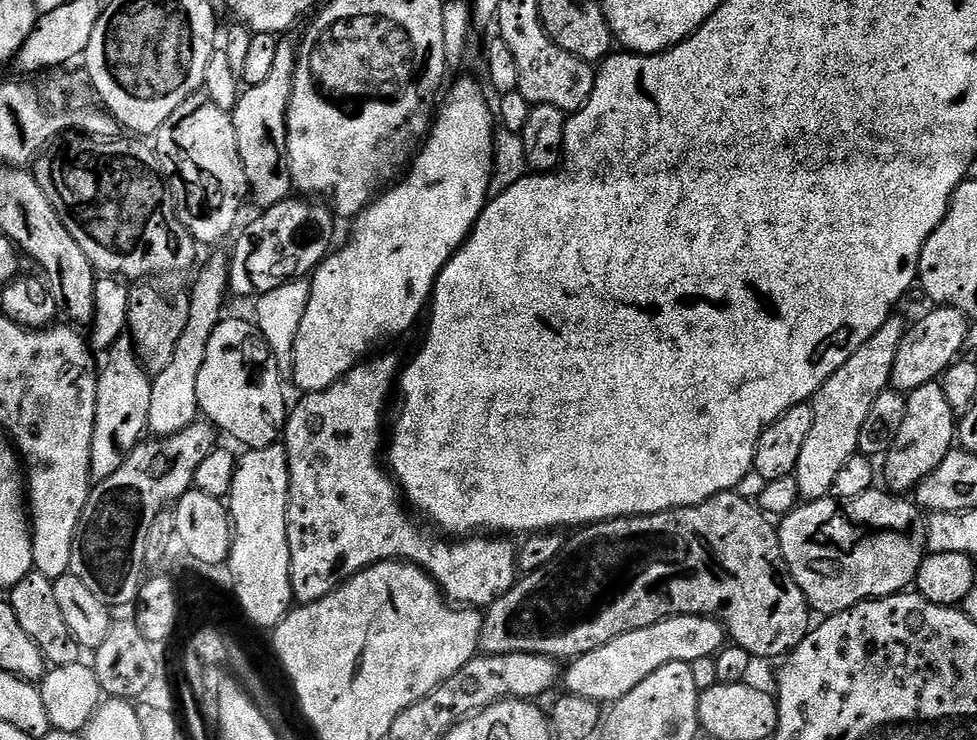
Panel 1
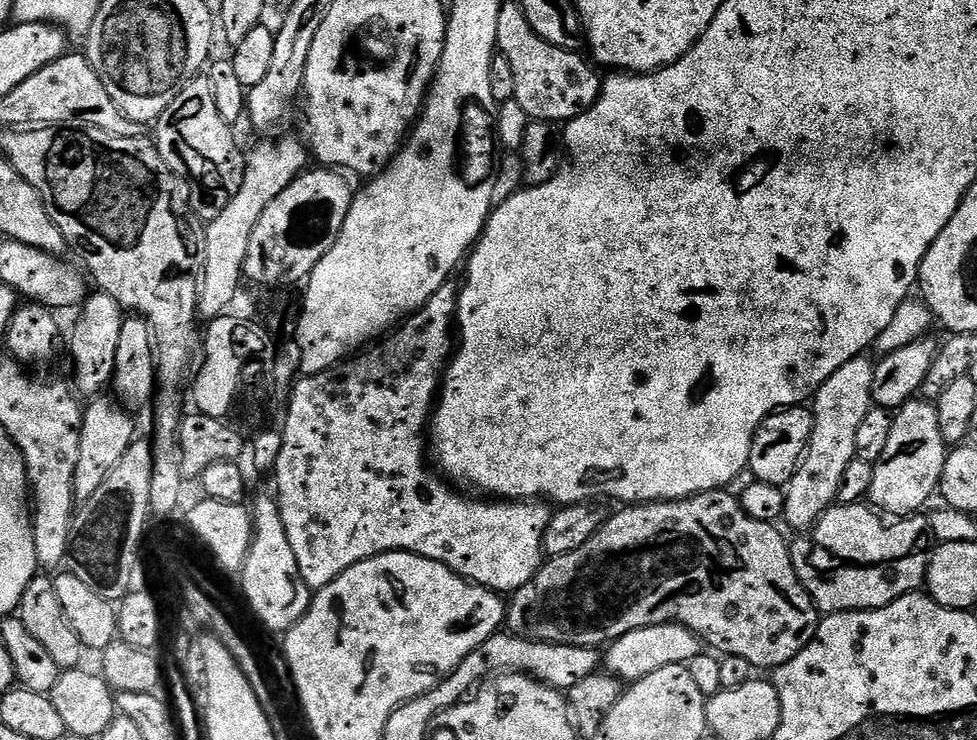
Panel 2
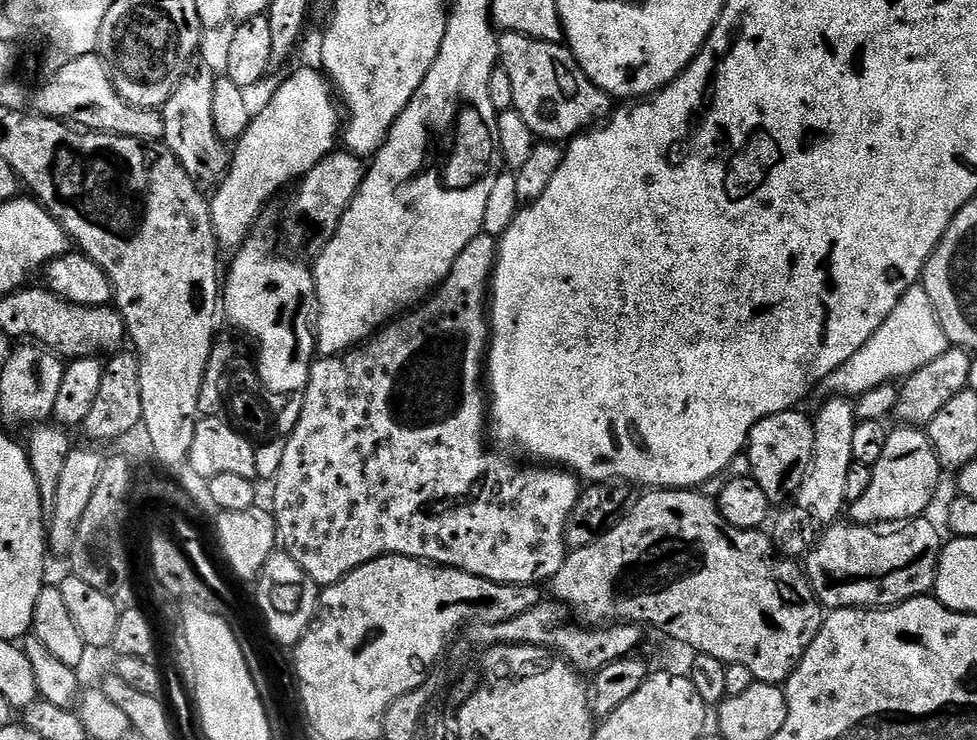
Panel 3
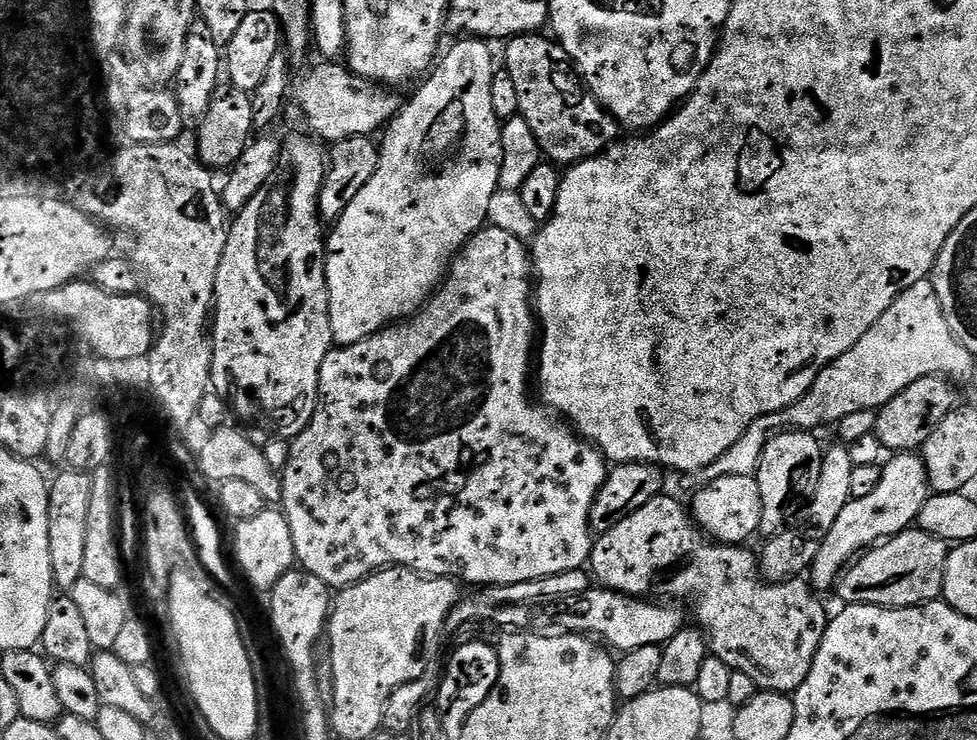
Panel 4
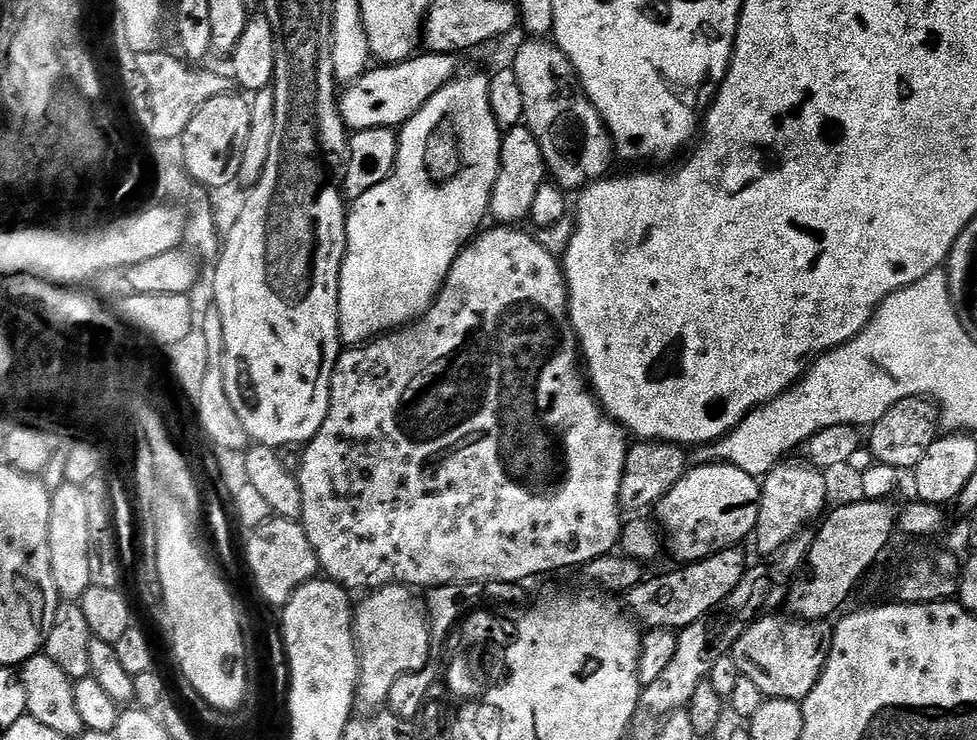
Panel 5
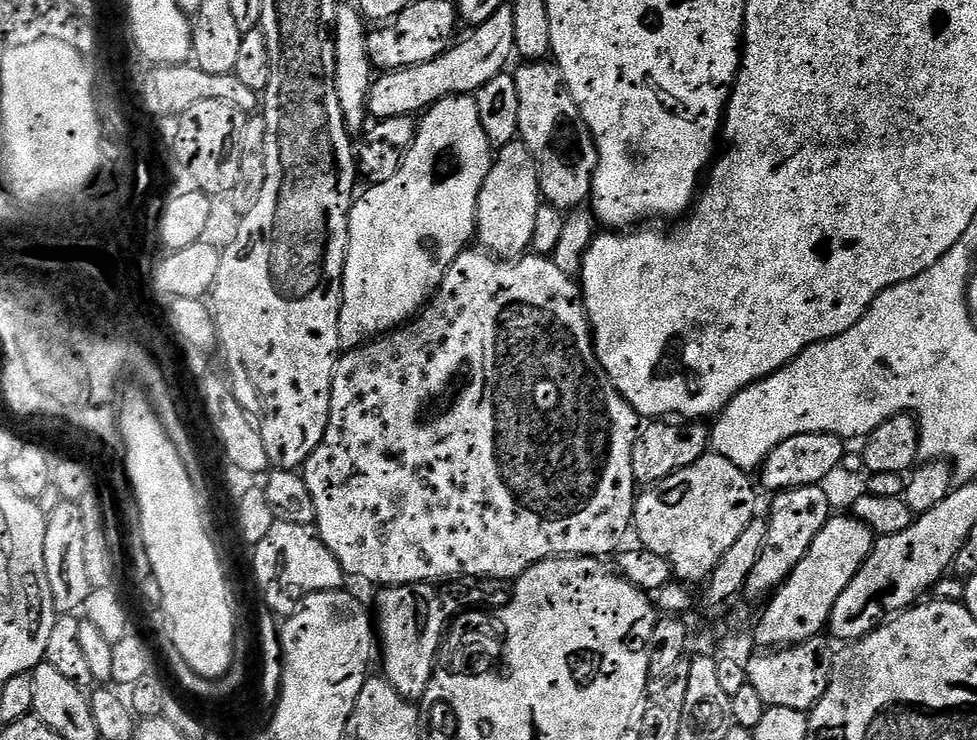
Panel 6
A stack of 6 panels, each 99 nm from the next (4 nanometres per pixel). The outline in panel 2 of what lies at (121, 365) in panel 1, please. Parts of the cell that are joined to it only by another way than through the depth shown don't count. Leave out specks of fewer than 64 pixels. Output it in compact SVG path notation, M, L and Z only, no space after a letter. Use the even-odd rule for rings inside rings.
M99 394L91 397L84 408L82 430L78 442L78 466L74 469L74 494L77 501L83 502L102 486L102 481L114 466L122 459L122 454L130 450L133 440L137 439L136 424L131 420L129 413L118 406L111 395Z

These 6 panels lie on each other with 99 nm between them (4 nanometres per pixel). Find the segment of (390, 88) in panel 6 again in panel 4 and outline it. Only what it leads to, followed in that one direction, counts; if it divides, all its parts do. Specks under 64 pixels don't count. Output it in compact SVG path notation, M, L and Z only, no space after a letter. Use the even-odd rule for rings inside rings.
M320 62L301 80L299 77L294 88L294 100L296 96L296 104L308 123L307 131L321 141L335 142L351 136L372 136L394 119L402 107L402 100L388 88L391 87L356 76L343 63Z

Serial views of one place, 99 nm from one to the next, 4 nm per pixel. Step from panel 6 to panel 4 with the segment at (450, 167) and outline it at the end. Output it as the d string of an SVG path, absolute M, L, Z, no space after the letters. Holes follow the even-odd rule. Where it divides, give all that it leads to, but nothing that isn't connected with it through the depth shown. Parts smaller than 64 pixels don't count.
M460 38L455 42L457 44L448 53L445 51L439 57L438 63L431 69L430 75L423 81L425 84L409 100L406 100L394 119L383 129L384 141L381 139L378 144L380 157L378 158L378 170L374 170L374 178L370 178L370 182L366 182L366 186L362 186L362 190L358 190L354 202L350 202L350 206L346 206L340 219L335 221L333 228L336 229L333 232L331 229L330 235L327 237L324 265L328 283L328 313L330 314L332 338L337 345L353 344L364 340L376 332L381 332L389 324L395 324L419 312L447 277L448 269L452 267L452 262L460 253L460 249L468 243L468 239L474 233L485 227L490 210L490 198L494 198L494 194L500 188L500 167L502 166L502 138L500 137L502 121L494 114L494 102L490 98L494 71L492 52L488 49L491 47L485 41L475 38Z

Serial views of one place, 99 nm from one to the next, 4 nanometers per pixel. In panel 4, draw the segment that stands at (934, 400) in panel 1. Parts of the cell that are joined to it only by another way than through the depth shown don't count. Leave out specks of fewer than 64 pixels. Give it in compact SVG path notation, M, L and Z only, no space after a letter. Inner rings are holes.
M898 452L891 459L883 465L878 490L866 494L866 498L849 500L842 514L838 514L834 526L830 526L830 534L826 534L810 569L810 583L817 593L824 594L827 588L829 591L844 569L865 550L916 524L918 514L930 495L924 457L916 452Z

